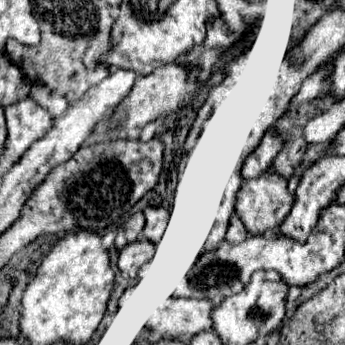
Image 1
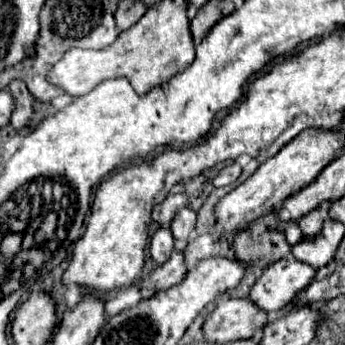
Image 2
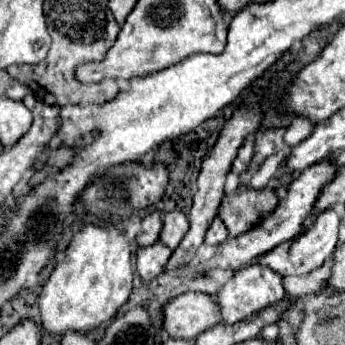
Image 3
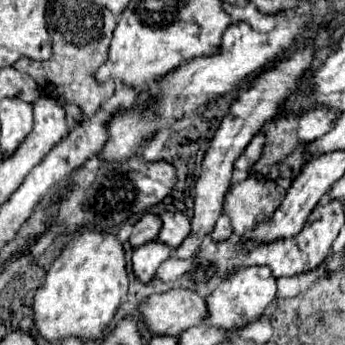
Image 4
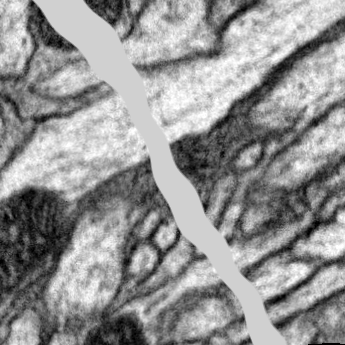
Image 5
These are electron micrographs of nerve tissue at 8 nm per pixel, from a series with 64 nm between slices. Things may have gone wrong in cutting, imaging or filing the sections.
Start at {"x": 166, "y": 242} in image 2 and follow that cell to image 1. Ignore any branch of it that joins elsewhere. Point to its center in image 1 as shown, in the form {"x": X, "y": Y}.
{"x": 131, "y": 258}

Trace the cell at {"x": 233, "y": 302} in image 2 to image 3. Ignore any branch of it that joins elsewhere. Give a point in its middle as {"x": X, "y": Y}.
{"x": 186, "y": 316}

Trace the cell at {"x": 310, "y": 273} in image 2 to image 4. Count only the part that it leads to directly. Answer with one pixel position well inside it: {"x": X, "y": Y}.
{"x": 242, "y": 299}

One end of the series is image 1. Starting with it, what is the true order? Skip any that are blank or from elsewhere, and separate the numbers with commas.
1, 4, 3, 5, 2

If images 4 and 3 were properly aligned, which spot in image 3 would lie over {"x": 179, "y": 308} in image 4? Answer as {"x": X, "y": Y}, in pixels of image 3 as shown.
{"x": 183, "y": 311}

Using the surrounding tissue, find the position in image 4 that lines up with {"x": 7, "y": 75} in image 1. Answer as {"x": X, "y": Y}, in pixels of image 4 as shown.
{"x": 29, "y": 82}

